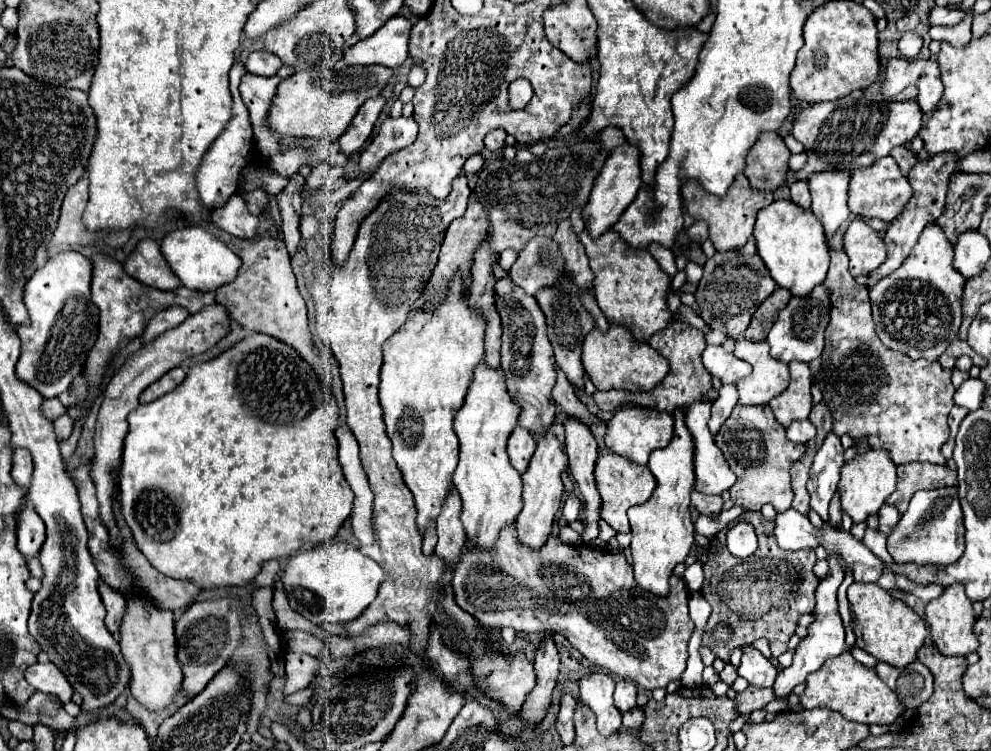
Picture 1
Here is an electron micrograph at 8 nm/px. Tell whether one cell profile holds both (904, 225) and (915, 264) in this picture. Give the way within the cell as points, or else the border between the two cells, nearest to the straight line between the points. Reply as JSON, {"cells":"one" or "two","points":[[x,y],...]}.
{"cells":"two","points":[[880,282],[880,279],[883,279],[886,275],[891,275],[902,265],[904,259],[908,258],[910,251],[918,242],[924,227],[936,222]]}

